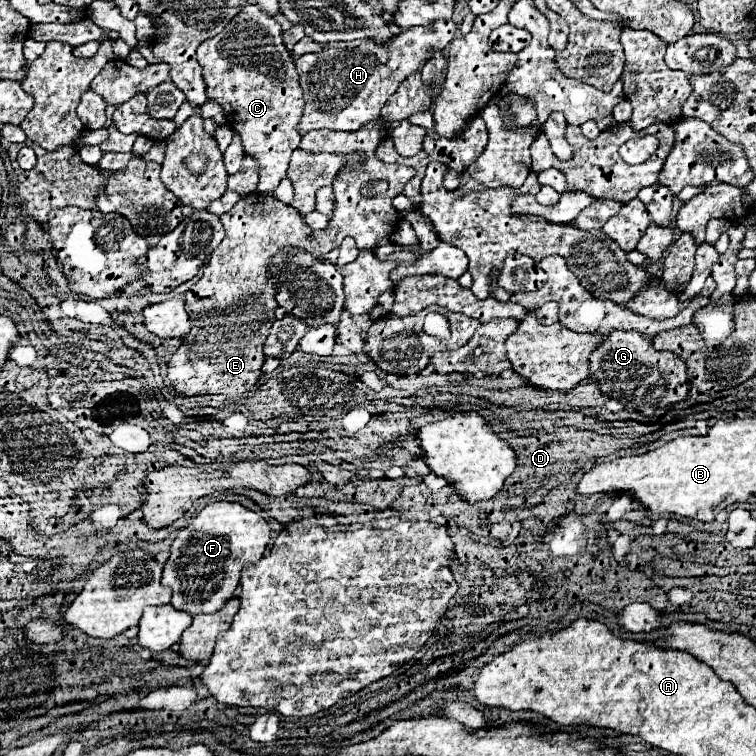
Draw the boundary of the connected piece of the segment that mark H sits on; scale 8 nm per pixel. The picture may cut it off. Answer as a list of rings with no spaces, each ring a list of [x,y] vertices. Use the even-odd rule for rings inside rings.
[[[434,21],[426,27],[414,27],[396,35],[388,45],[370,43],[364,39],[354,49],[324,45],[322,55],[302,55],[296,59],[300,87],[304,91],[304,115],[298,123],[298,133],[306,135],[314,129],[358,131],[368,121],[380,117],[380,109],[390,95],[396,93],[402,79],[420,71],[422,63],[430,59],[434,49],[444,49],[456,35],[454,21]]]

